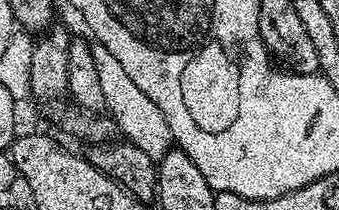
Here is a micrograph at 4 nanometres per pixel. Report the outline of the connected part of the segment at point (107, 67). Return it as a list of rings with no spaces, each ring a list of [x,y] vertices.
[[[95,45],[93,51],[96,72],[100,75],[100,88],[104,92],[106,101],[106,110],[109,117],[114,118],[118,125],[121,137],[125,141],[136,144],[136,148],[142,149],[148,157],[160,160],[175,145],[172,132],[168,128],[168,120],[164,120],[164,112],[160,112],[160,108],[156,108],[156,104],[152,104],[152,100],[148,100],[148,96],[144,96],[140,88],[136,88],[128,72],[124,72],[123,66],[116,60],[116,56],[112,56],[112,52],[108,52],[108,48]]]

